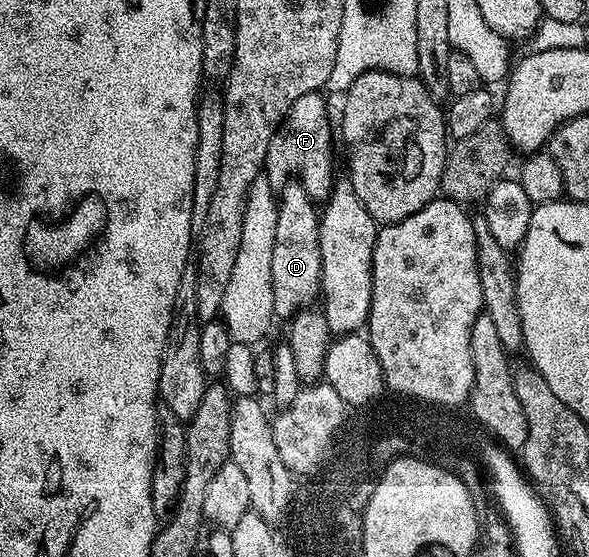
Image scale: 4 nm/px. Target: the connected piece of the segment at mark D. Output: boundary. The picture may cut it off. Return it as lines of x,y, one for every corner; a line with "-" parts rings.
297,182
284,184
277,200
277,238
273,238
273,306
276,317
290,318
304,308
312,307
323,291
319,212
316,201

